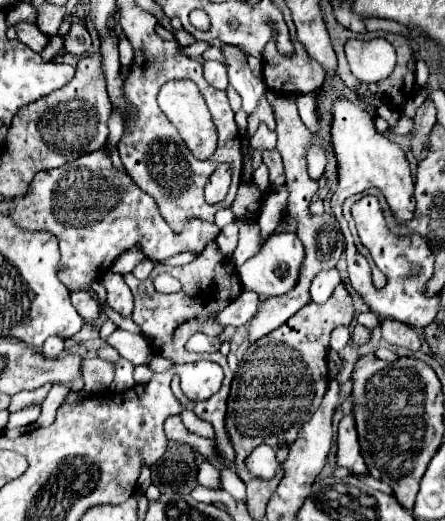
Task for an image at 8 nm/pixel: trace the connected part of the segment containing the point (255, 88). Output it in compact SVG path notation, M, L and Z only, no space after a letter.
M226 46L222 48L222 54L226 58L226 68L228 68L228 82L236 88L236 92L242 96L242 108L252 114L260 96L266 90L266 84L262 78L252 76L246 54L240 52L236 46Z

